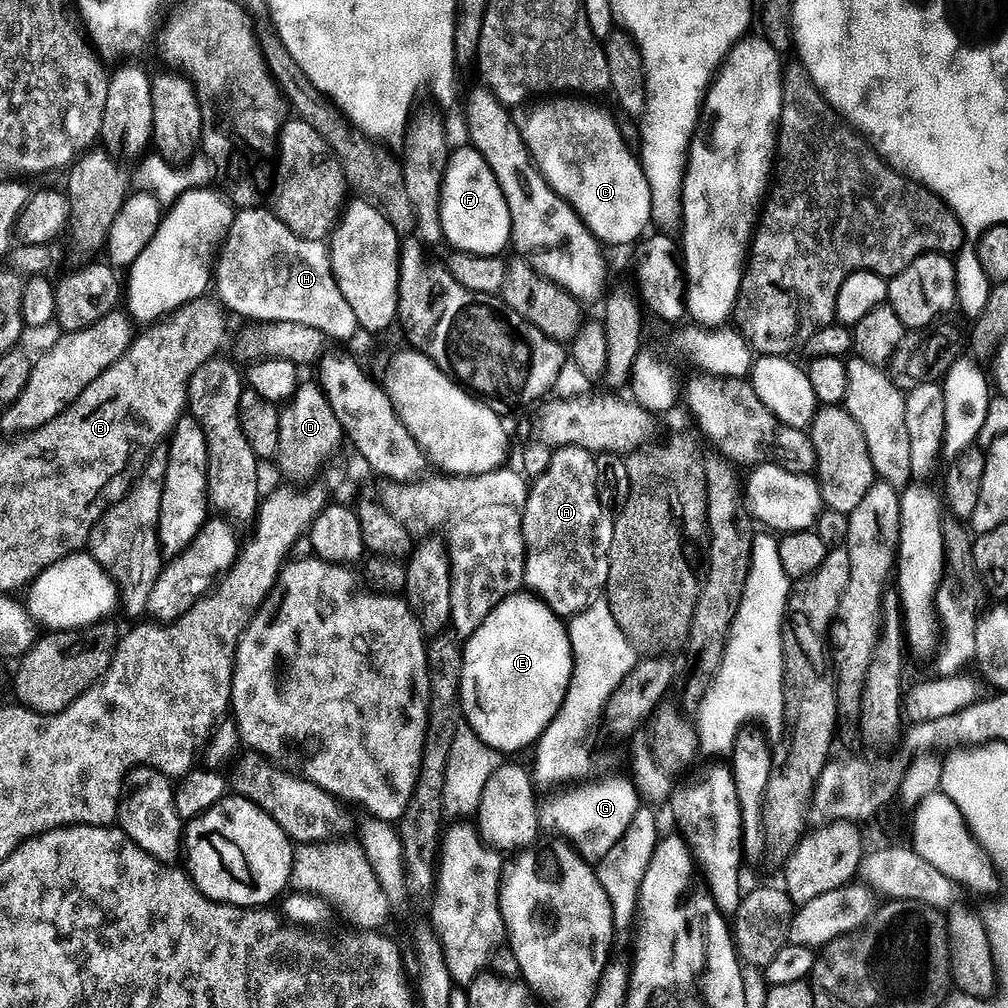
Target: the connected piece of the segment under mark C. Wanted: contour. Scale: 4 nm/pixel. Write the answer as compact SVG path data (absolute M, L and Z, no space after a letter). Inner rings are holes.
M548 98L537 104L540 105L522 124L522 135L528 152L549 186L584 219L584 225L595 234L601 245L635 245L649 231L648 224L650 228L653 223L652 195L639 159L628 149L619 133L617 117L595 108L592 105L595 103L584 98Z

